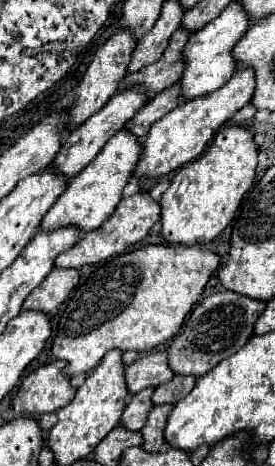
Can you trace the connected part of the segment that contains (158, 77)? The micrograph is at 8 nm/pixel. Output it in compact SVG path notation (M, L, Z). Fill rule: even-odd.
M186 28L176 30L176 34L172 34L170 44L168 44L166 52L162 54L162 58L146 68L142 68L140 72L126 76L126 80L122 82L120 88L130 86L130 84L140 84L140 86L146 86L148 96L154 98L158 92L172 86L174 82L178 82L186 70L186 66L184 66L186 58L182 58L182 48L186 46L190 36L192 36L192 30L186 30Z

